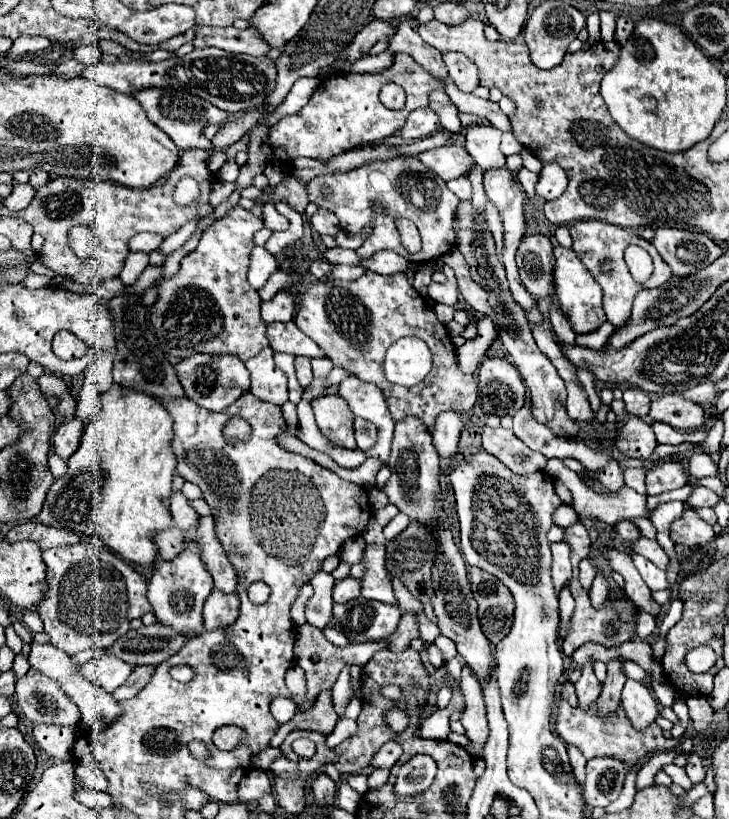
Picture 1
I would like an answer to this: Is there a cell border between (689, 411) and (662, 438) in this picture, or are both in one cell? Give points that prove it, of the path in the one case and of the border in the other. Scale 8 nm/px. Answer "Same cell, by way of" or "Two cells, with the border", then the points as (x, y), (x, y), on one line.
Two cells, with the border (649, 421), (659, 421), (662, 423), (666, 422), (667, 424), (673, 426), (673, 428), (676, 428), (681, 432), (691, 434)

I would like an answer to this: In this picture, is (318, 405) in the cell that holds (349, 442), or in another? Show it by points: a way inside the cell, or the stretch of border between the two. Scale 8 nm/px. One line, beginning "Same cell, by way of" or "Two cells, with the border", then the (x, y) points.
Same cell, by way of (348, 430)

